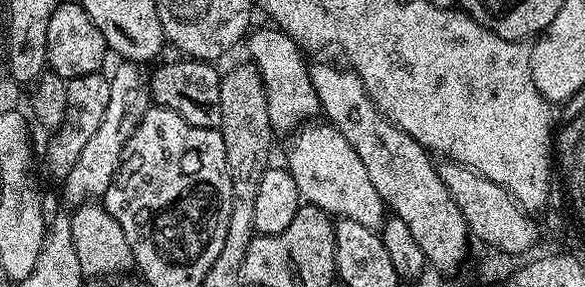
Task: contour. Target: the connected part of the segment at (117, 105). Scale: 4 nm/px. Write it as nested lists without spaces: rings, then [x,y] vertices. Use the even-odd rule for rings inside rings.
[[[121,60],[116,63],[113,74],[108,75],[111,96],[107,100],[107,112],[103,112],[103,120],[99,120],[99,128],[87,144],[83,144],[83,152],[79,152],[79,160],[75,160],[75,168],[63,180],[65,194],[63,202],[66,207],[76,208],[86,200],[100,199],[117,174],[117,169],[125,157],[125,145],[135,128],[143,120],[143,116],[151,108],[147,74],[144,74],[138,63]]]

